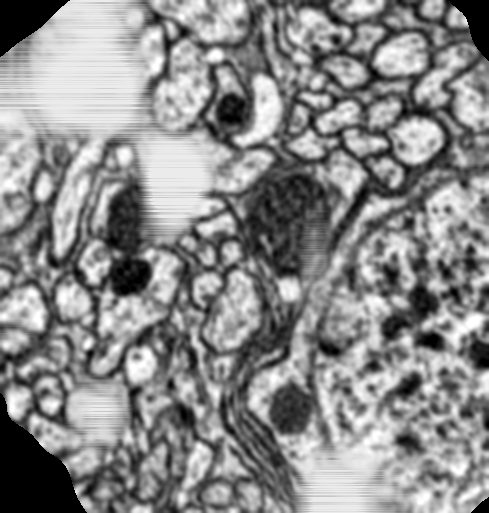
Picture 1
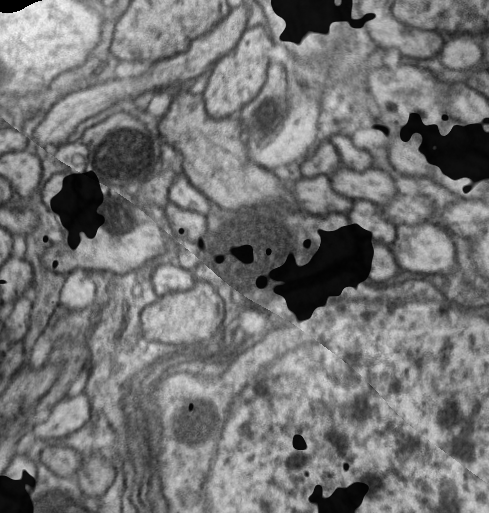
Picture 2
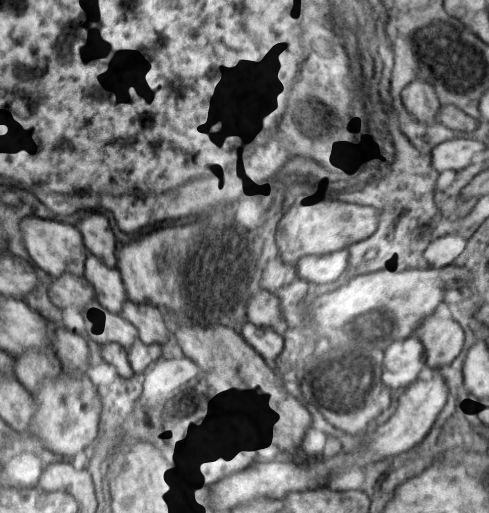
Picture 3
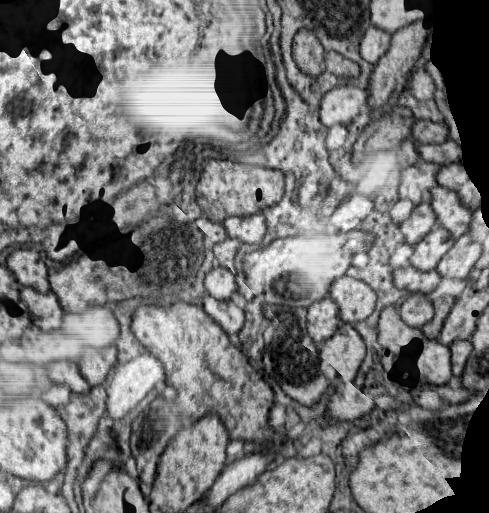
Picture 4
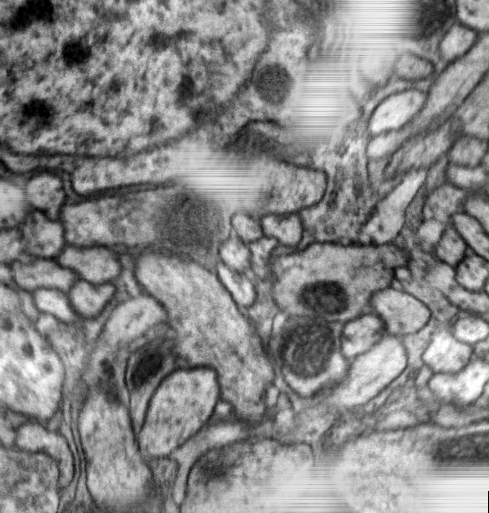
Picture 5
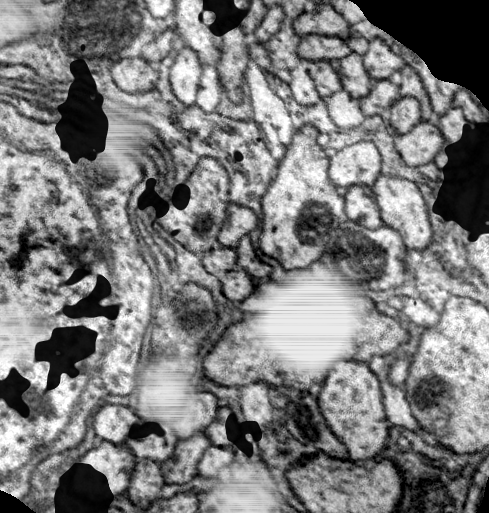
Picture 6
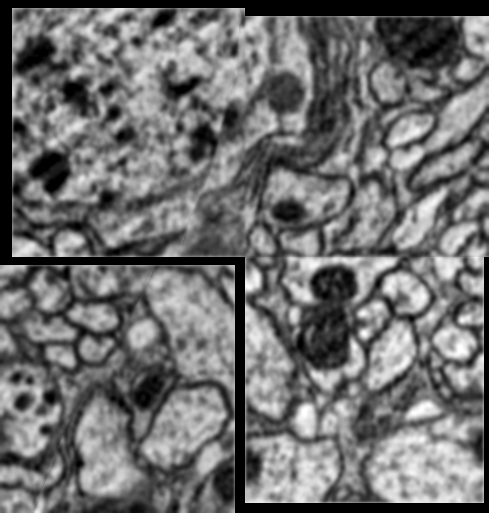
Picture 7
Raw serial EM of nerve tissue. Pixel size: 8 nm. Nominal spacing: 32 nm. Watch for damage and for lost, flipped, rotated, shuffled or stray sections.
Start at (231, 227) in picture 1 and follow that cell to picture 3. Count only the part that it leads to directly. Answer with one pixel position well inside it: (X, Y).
(266, 311)

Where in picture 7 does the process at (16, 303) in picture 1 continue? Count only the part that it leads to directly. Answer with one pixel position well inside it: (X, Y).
(460, 346)

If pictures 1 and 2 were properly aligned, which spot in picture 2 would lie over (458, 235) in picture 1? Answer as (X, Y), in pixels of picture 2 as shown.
(405, 352)

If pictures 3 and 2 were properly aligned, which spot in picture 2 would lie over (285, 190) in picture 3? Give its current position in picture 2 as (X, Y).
(223, 346)

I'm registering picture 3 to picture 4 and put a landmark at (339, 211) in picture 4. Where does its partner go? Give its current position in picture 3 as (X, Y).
(434, 246)

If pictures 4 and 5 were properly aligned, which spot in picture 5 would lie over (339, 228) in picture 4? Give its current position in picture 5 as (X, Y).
(375, 238)

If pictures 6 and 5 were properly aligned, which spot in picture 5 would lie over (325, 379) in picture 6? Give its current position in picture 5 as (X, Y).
(192, 368)

